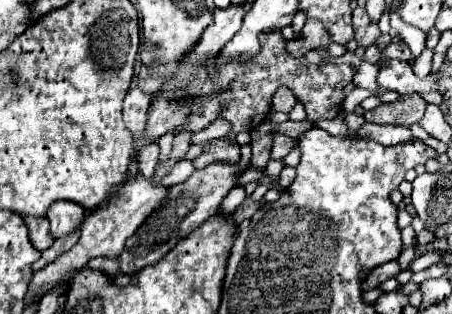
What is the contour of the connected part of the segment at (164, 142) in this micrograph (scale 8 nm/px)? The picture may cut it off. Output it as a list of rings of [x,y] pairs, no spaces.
[[[171,130],[171,132],[167,132],[167,134],[163,134],[163,136],[157,140],[157,144],[159,144],[159,148],[161,148],[159,160],[167,160],[167,158],[169,158],[169,152],[171,152],[171,142],[173,142],[173,130]]]

